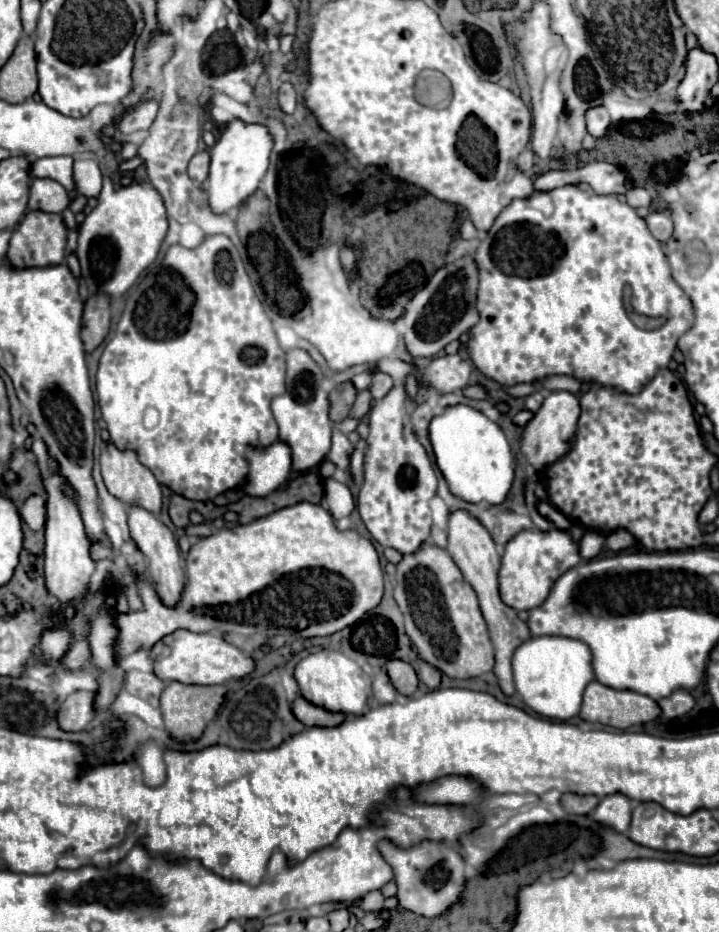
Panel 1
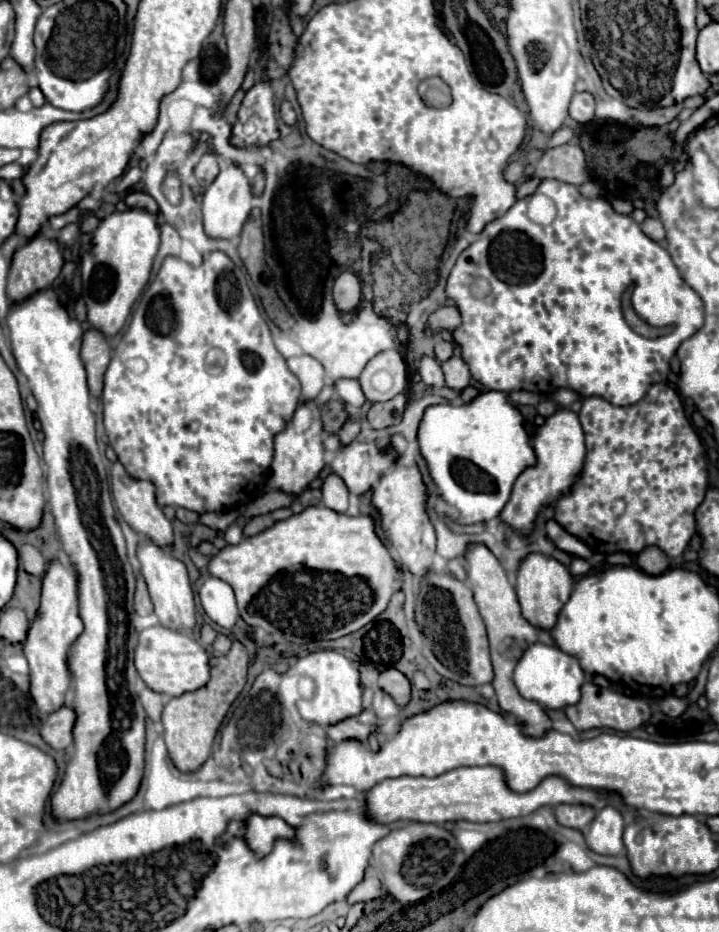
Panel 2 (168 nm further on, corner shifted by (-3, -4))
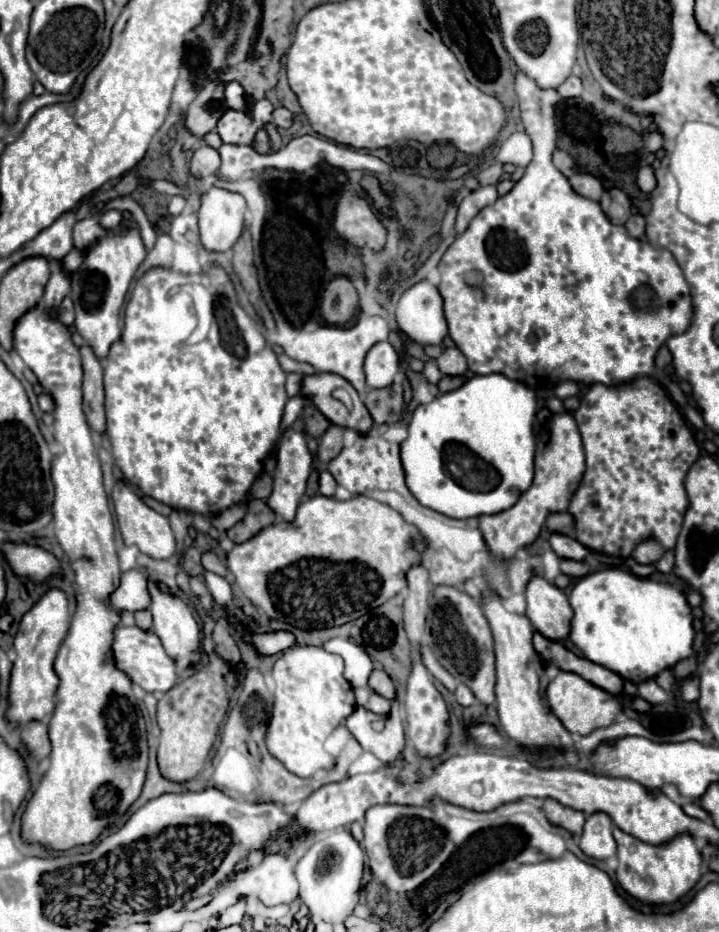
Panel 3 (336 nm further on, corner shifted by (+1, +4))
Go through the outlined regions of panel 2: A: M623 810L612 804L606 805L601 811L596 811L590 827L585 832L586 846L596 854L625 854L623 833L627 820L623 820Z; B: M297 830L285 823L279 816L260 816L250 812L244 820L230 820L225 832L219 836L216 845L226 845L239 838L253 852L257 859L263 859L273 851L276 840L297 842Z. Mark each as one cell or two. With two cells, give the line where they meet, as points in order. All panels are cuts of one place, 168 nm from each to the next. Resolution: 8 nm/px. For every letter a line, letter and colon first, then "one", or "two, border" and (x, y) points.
A: one
B: one

